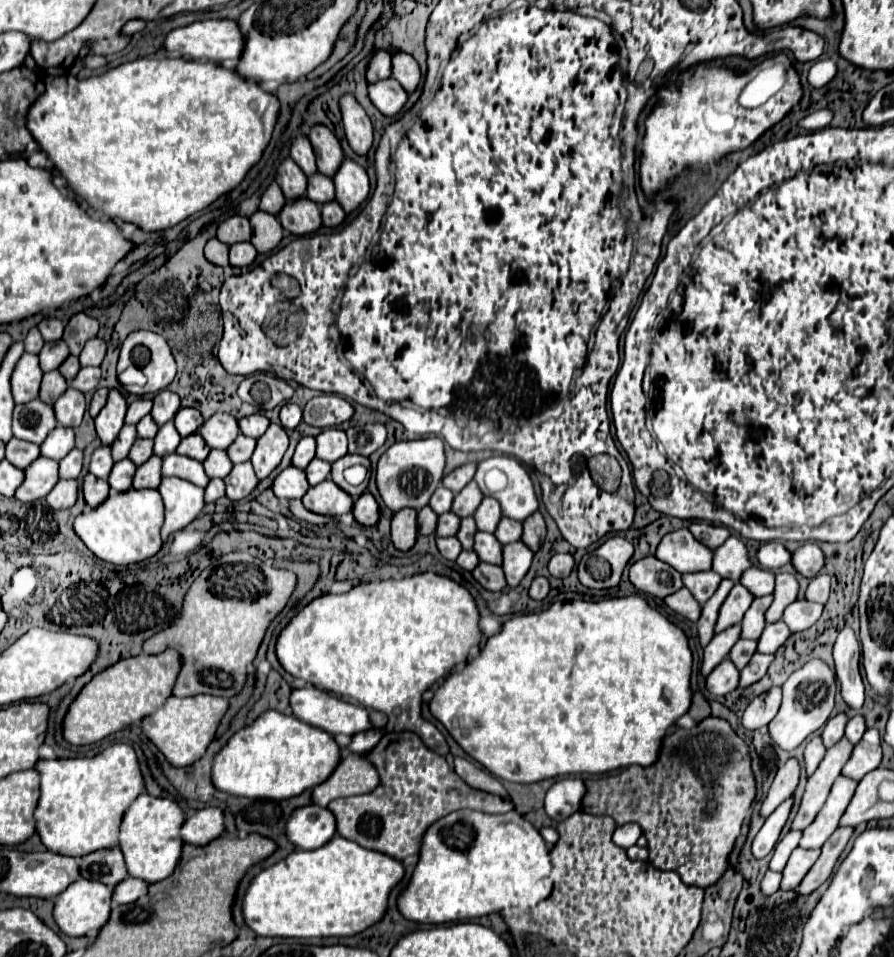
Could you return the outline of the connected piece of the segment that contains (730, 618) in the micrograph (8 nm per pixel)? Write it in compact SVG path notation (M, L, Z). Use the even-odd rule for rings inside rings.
M734 586L730 590L730 594L726 596L726 600L722 602L720 610L718 610L718 620L716 620L716 626L714 626L714 632L722 632L734 624L740 624L742 620L742 614L748 610L750 602L754 600L754 596L744 588L744 586Z

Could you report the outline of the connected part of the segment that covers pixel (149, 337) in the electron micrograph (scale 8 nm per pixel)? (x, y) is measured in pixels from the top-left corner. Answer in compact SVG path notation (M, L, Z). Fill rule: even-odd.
M138 330L126 336L120 346L118 372L130 366L130 362L136 364L148 378L146 386L142 388L126 388L132 394L156 394L164 390L176 376L176 362L170 352L170 346L156 332Z

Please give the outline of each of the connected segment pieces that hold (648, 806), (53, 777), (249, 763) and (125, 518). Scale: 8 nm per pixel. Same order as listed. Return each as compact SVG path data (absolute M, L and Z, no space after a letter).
M704 718L694 728L674 728L662 738L662 750L652 766L628 766L616 776L584 780L586 794L580 810L592 816L612 816L616 824L636 822L648 840L648 860L658 870L678 872L684 884L706 888L724 874L728 854L740 834L740 826L750 814L756 794L754 776L750 770L750 750L740 740L730 724L722 718Z
M112 744L92 758L38 760L34 770L42 778L34 824L36 834L50 852L78 858L100 848L116 846L122 810L144 788L132 746Z
M266 710L216 752L210 780L216 790L232 796L284 800L322 784L334 772L338 758L338 744L328 732L308 726L294 716Z
M156 490L110 492L110 496L90 512L82 512L74 518L74 532L86 544L86 548L104 562L118 567L127 567L134 562L154 556L162 548L162 498Z

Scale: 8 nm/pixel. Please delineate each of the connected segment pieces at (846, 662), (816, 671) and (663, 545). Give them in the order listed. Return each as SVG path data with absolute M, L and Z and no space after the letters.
M844 628L834 644L834 666L842 700L848 708L858 710L864 704L864 684L860 678L860 642L852 628Z
M810 660L804 668L796 670L784 684L782 684L782 704L778 714L768 724L768 734L774 746L790 752L798 744L802 744L810 734L820 730L828 720L834 708L836 696L836 682L834 672L822 660Z
M688 528L668 532L656 548L658 560L670 564L678 572L700 572L710 570L712 550L702 546Z

